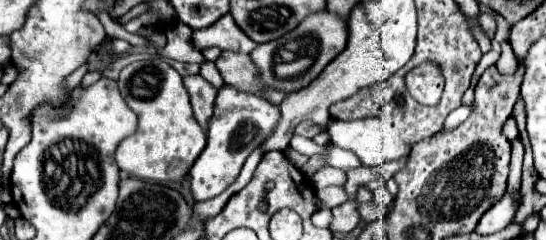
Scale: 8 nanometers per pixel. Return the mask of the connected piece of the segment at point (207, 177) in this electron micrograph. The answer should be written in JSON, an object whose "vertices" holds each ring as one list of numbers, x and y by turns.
{"vertices":[[232,86,220,88,214,106,214,116,208,128,208,144,192,166,192,182,190,182,192,200,204,202,222,194,240,174,248,154,254,148,258,148,266,136,272,134,278,118,280,112,270,102,256,98,252,94,244,94]]}

